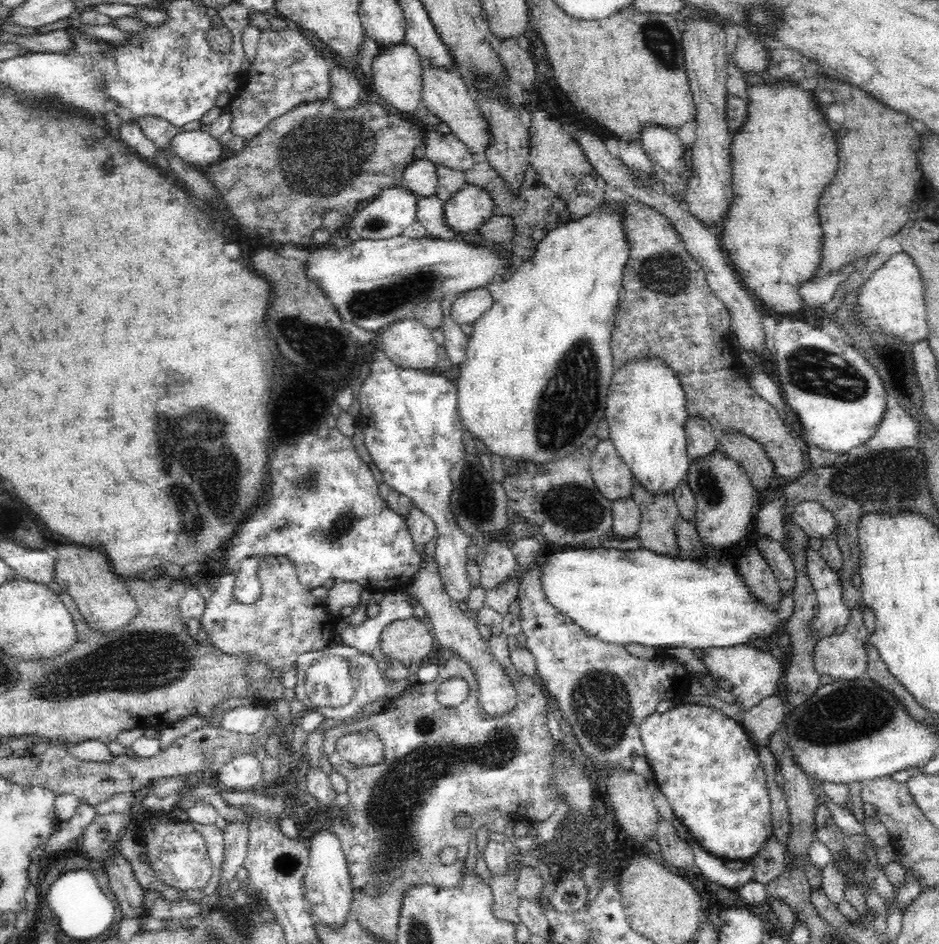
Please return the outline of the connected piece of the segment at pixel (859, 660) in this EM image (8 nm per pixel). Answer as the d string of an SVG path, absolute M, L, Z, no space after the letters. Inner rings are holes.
M852 608L849 622L846 624L843 633L825 636L816 644L814 664L820 674L832 676L834 681L866 677L866 670L868 670L868 651L866 651L866 648L871 646L871 644L870 639L868 639L868 629L864 626L864 621L862 620L862 608Z

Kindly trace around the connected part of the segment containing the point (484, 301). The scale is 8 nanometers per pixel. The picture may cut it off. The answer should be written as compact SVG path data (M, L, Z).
M488 287L471 288L456 297L452 316L458 324L473 324L493 306Z

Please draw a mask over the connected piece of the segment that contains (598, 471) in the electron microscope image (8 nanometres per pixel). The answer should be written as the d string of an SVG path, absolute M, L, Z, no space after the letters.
M611 439L600 440L598 445L592 450L591 473L598 490L610 500L615 501L619 498L631 496L634 475L630 467L628 467L628 464L626 464L624 459L616 452L615 445L612 443Z

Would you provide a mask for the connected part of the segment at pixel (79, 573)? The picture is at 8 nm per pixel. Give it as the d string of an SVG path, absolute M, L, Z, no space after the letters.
M60 544L56 550L54 582L68 591L92 629L114 630L128 624L136 616L139 608L129 591L129 581L114 572L104 549L80 544Z

